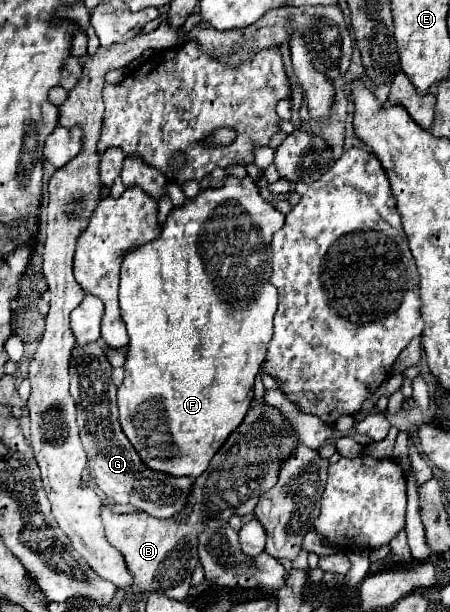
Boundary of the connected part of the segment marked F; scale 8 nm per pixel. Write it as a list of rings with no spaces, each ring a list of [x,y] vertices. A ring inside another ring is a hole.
[[[247,174],[245,178],[233,178],[227,176],[225,184],[219,188],[205,188],[199,190],[199,194],[195,198],[185,198],[183,206],[175,206],[167,220],[161,224],[161,234],[147,244],[141,244],[133,250],[129,250],[123,258],[121,264],[121,286],[119,286],[119,306],[121,306],[121,316],[127,324],[127,332],[129,332],[129,344],[127,344],[127,360],[125,360],[125,378],[123,384],[117,388],[117,400],[119,400],[119,420],[121,420],[121,428],[125,432],[125,436],[129,438],[129,442],[135,446],[137,454],[141,456],[141,460],[145,462],[145,466],[157,470],[157,472],[165,472],[171,476],[191,476],[197,478],[209,464],[209,460],[213,458],[213,454],[223,446],[223,442],[227,440],[227,436],[241,424],[241,420],[245,418],[245,412],[249,410],[249,404],[253,400],[253,382],[257,376],[257,370],[261,366],[261,362],[265,360],[267,354],[267,344],[273,336],[273,314],[277,310],[277,290],[269,284],[269,258],[271,258],[271,236],[283,226],[285,214],[279,212],[271,202],[267,202],[261,196],[261,190],[257,186],[257,182]],[[219,270],[243,270],[243,300],[241,298],[233,298],[227,290],[223,290],[217,284],[219,278]]]

